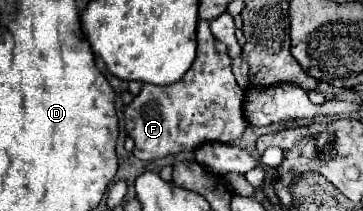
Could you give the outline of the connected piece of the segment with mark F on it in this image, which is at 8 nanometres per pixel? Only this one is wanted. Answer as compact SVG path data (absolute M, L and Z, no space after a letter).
M206 20L198 22L198 54L192 68L174 84L144 84L142 92L124 106L128 136L136 142L134 154L140 160L156 160L184 150L194 150L204 142L238 140L248 122L242 116L244 90L236 84L230 58L214 46L214 36Z

